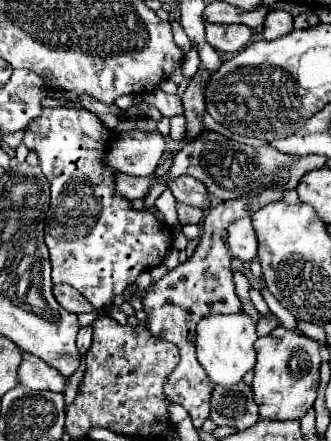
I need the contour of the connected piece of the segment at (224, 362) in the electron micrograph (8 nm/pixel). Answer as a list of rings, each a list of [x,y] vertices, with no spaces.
[[[244,312],[206,316],[196,330],[196,352],[208,378],[216,386],[238,384],[246,376],[246,372],[250,372],[256,364],[256,350],[254,350],[256,338],[258,338],[256,324]]]

